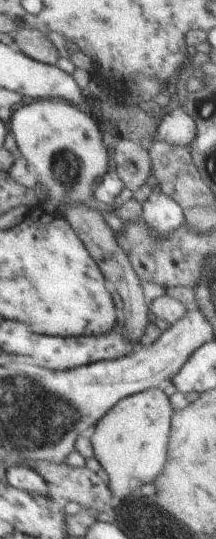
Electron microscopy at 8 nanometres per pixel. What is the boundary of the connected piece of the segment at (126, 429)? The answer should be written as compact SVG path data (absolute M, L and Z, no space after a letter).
M149 388L119 400L89 433L93 456L109 473L108 488L114 506L121 504L125 497L138 491L143 484L153 482L163 472L173 413L164 388Z

